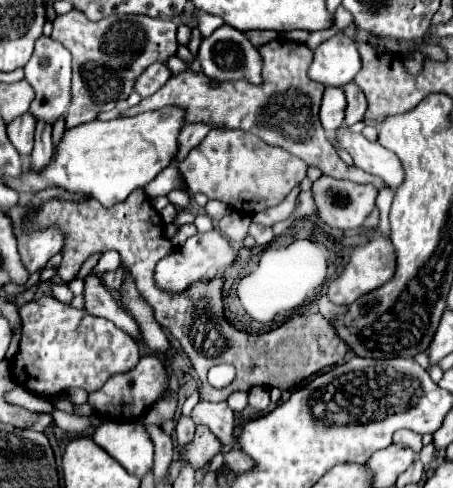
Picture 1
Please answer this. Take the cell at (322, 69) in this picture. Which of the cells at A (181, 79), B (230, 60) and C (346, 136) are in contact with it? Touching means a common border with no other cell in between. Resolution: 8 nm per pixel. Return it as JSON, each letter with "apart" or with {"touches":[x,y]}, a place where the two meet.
{"A":{"touches":[309,76]},"B":"apart","C":"apart"}

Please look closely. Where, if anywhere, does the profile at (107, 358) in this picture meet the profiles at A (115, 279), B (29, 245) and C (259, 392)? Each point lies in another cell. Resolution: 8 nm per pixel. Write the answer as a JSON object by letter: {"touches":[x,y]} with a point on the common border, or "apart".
{"A":"apart","B":"apart","C":"apart"}

